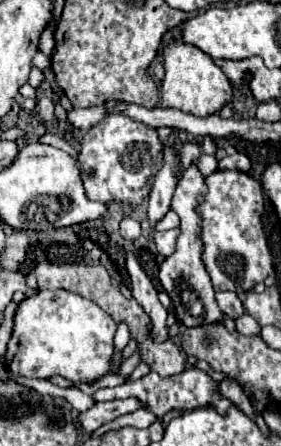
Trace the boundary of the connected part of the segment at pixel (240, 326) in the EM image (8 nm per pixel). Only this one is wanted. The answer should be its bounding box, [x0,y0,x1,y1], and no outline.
[236,315,262,335]

